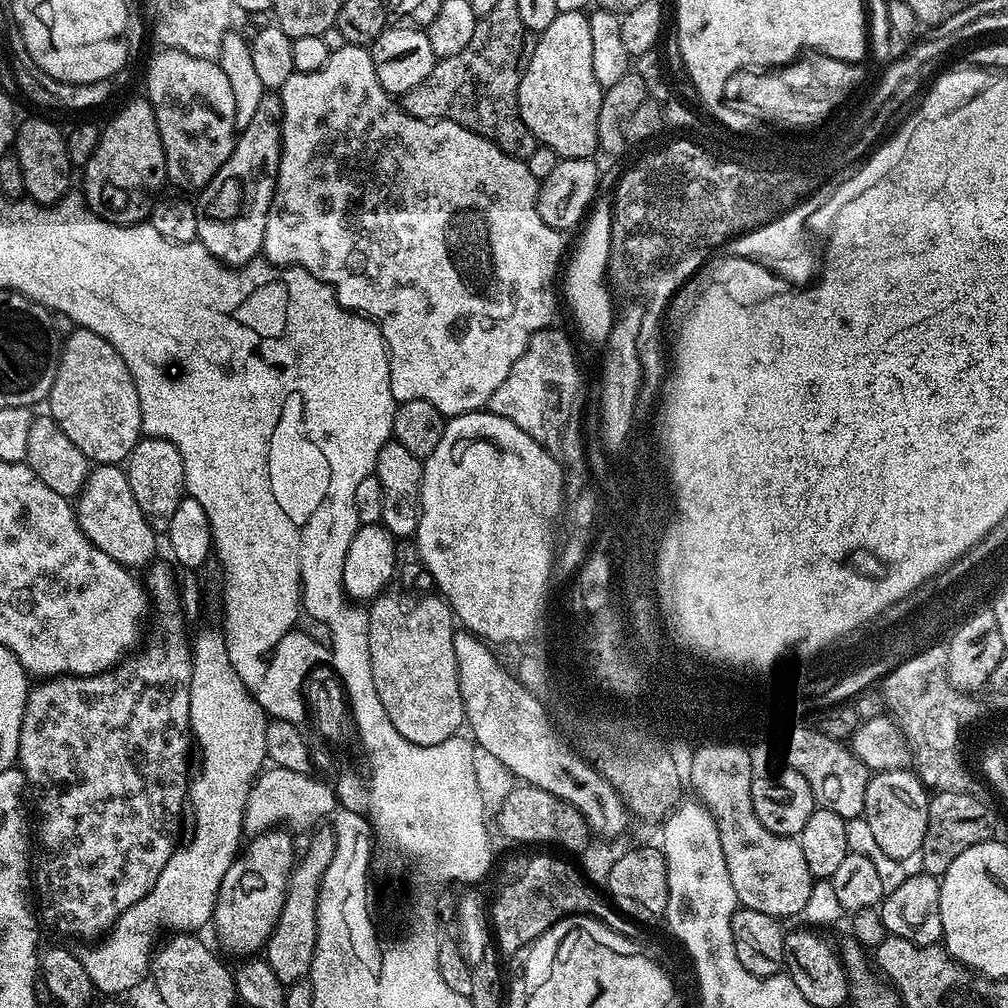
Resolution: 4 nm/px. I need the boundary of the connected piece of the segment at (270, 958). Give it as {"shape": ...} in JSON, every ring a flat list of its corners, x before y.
{"shape":[[320,826,308,840,304,852,299,853,298,859,292,865,292,872,288,875,288,889,284,891,284,905,280,911,272,937,266,945,266,959,268,965,278,974,280,981,289,986,305,979,311,973,316,949,316,892,320,889,323,876,331,859,334,858,336,848,336,833,331,827]]}

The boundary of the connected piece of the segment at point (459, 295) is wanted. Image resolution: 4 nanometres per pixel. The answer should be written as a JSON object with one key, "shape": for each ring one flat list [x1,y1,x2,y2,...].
{"shape":[[345,43,344,48,329,51,326,66,322,66,322,70,314,70,313,72,293,72,290,78,286,78,286,82,278,90,280,101,282,102,283,118,280,119,280,165,278,166,278,174,276,175,276,189,272,195,270,202,270,210,266,218,266,234,264,235,264,247,262,249,263,259,270,264,275,264,281,268,304,268,310,274,314,274,323,284,329,286,336,291,338,302,344,308,353,314,368,317,373,320,380,328,382,338,388,347,388,361,390,362,390,390,394,394,394,398,398,402,406,400,421,400,422,402,430,402,430,406,434,406,445,418,461,416,467,412,479,412,485,407,490,398,490,394,494,394,494,390,498,390,498,386,502,386,502,382,506,378,506,374,510,374,510,366,514,366,514,362,518,362,518,358,522,358,522,354,526,350,526,346,530,342,530,338,538,330,549,327,553,323,552,320,556,316,556,296,558,300,558,277,562,272,562,262,560,259,564,256,564,236,565,233,559,228,551,228,546,226,546,222,542,222,542,214,538,214,536,209,536,193,538,191,538,181,534,175,530,174,527,163,522,160,515,160,510,154,506,154,497,144,491,144,485,136,474,134,470,130,466,130,462,126,458,126,449,120,423,120,422,118,414,118,409,112,405,112,403,107,382,86,382,82,378,82,378,74,374,74,374,62,372,61,371,51,367,47,359,44]]}

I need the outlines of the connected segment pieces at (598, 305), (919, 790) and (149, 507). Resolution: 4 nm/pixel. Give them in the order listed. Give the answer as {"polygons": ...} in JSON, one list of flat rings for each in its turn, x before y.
{"polygons":[[[608,194,601,195,594,203,583,225,584,234,580,240,580,246,576,252,576,256,571,260,569,266,564,270,562,278,562,296,566,298,566,302,574,316,574,320,578,326,578,330,581,336,594,343,603,345,607,343,611,334,611,330,614,327,616,319,616,308,612,306,612,300,614,301,611,289,604,285,604,282,608,280,608,262,609,252,612,249,612,224,614,214,615,199]],[[908,768,869,775,862,817,870,824,876,841,890,857,908,862,912,855,915,857,919,853,926,838,929,799,929,789,925,788,915,771]],[[144,436,128,456,126,471,134,502,138,502,138,510,142,510,146,522,150,522,157,534,167,533,170,522,174,519,174,510,178,510,178,502,182,502,186,495,182,454,168,440]]]}

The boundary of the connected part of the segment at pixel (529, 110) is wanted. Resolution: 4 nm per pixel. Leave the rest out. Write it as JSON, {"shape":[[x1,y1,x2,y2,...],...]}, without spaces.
{"shape":[[583,11,557,12,554,22,539,33,536,45,531,45,527,57,522,82,518,86,518,110,522,114,522,122,534,134,534,138,550,150,554,150,565,160,586,160,597,151,598,110,602,106,604,93,598,78,594,78,593,48,590,42,590,22]]}

